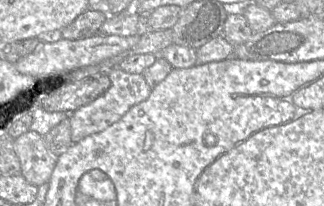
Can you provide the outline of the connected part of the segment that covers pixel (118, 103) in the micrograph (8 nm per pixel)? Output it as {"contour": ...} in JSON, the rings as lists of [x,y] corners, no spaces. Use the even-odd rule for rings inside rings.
{"contour":[[[117,66],[109,71],[109,78],[111,85],[104,94],[70,114],[73,143],[107,129],[118,122],[133,106],[145,101],[150,96],[152,88],[142,74],[127,73]]]}

